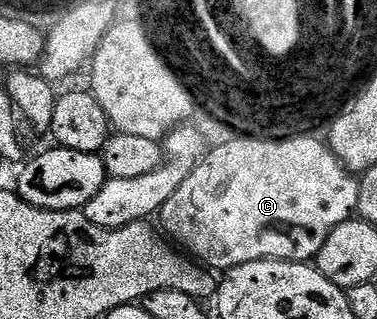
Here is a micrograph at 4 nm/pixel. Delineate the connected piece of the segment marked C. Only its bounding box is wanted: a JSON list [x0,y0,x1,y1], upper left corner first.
[158,134,360,270]

